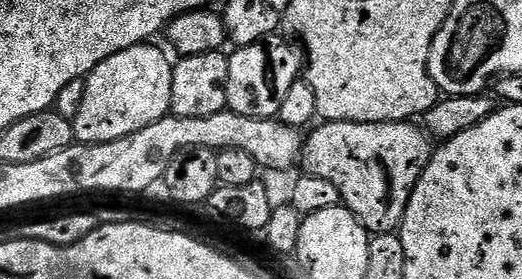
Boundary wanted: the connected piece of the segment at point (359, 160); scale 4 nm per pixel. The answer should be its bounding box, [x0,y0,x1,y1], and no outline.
[302,120,433,235]

